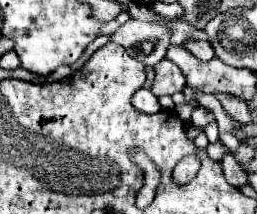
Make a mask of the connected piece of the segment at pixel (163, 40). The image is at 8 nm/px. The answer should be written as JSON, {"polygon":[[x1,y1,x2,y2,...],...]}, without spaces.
{"polygon":[[128,20,126,24,122,24,112,36,112,42,120,44,132,58,136,58,138,62,146,64,146,66,156,66,164,56,166,56,166,48,170,46,170,30,160,24,160,22,140,22,140,20]]}

